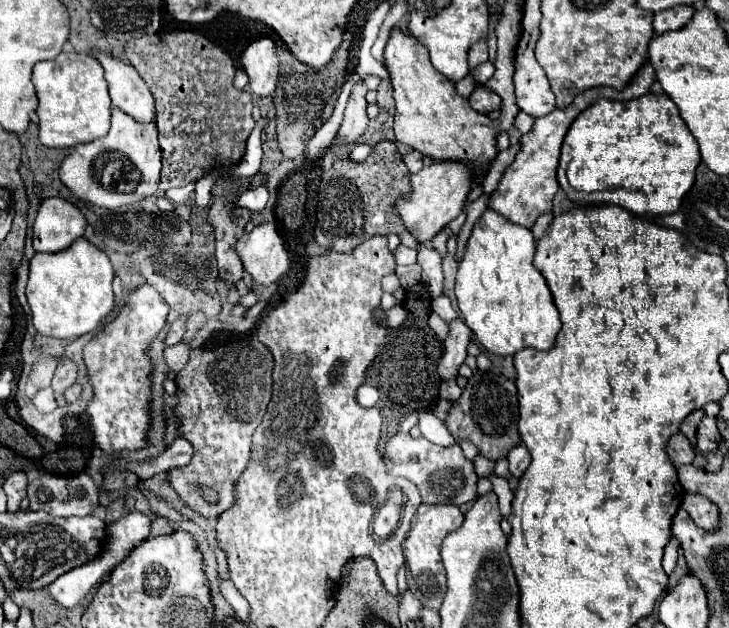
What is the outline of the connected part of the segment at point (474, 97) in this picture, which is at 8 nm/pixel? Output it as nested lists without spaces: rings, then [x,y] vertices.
[[[476,85],[476,89],[470,93],[468,101],[470,101],[472,109],[478,113],[490,113],[490,111],[498,109],[502,103],[502,99],[486,85]]]

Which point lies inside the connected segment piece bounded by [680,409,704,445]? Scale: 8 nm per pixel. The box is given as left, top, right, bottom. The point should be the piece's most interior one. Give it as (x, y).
(690, 424)

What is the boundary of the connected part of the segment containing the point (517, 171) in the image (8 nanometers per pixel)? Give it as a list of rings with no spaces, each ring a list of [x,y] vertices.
[[[646,63],[644,69],[640,69],[640,73],[636,75],[636,81],[632,81],[632,85],[628,85],[628,89],[624,89],[624,93],[616,93],[616,89],[590,89],[588,93],[582,93],[580,97],[576,97],[578,99],[578,109],[572,103],[572,105],[568,105],[564,109],[554,109],[550,115],[536,119],[532,129],[520,137],[520,151],[516,153],[514,163],[502,175],[500,185],[492,193],[492,199],[490,199],[488,207],[492,207],[494,211],[498,211],[500,215],[504,215],[506,219],[510,219],[516,225],[532,229],[532,225],[536,223],[536,219],[540,215],[552,211],[552,199],[560,189],[558,179],[556,179],[560,147],[562,147],[564,135],[568,133],[572,121],[584,109],[588,109],[594,101],[598,101],[600,97],[616,99],[616,101],[628,101],[628,99],[636,99],[636,97],[646,95],[650,91],[650,85],[654,83],[654,79],[656,79],[654,69],[652,69],[650,63]]]

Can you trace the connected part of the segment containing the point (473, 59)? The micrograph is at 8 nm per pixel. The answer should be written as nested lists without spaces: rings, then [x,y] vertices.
[[[478,41],[476,45],[472,45],[472,49],[468,51],[468,67],[474,69],[476,65],[488,61],[488,47],[486,41]]]

